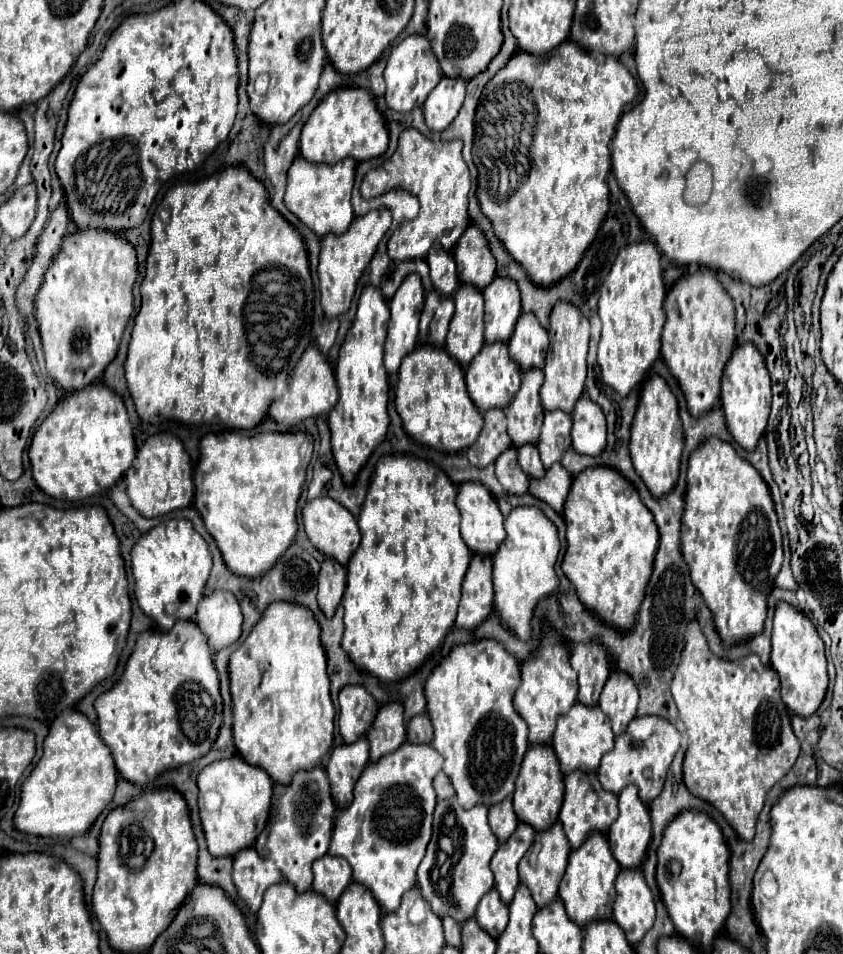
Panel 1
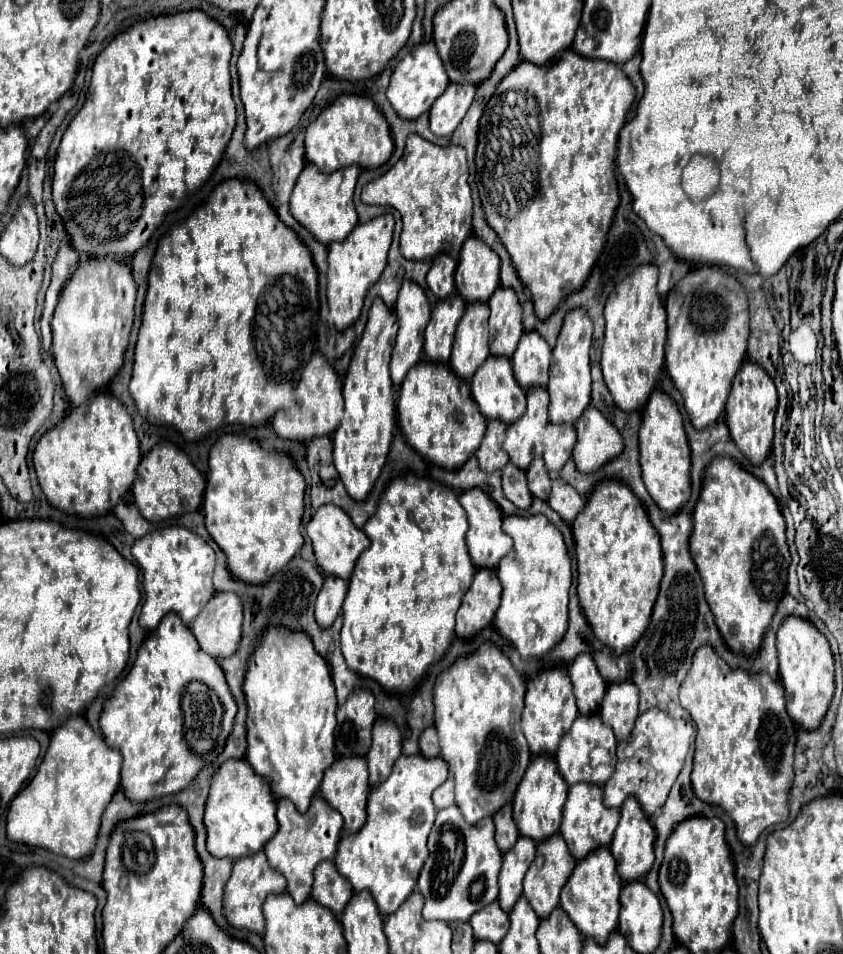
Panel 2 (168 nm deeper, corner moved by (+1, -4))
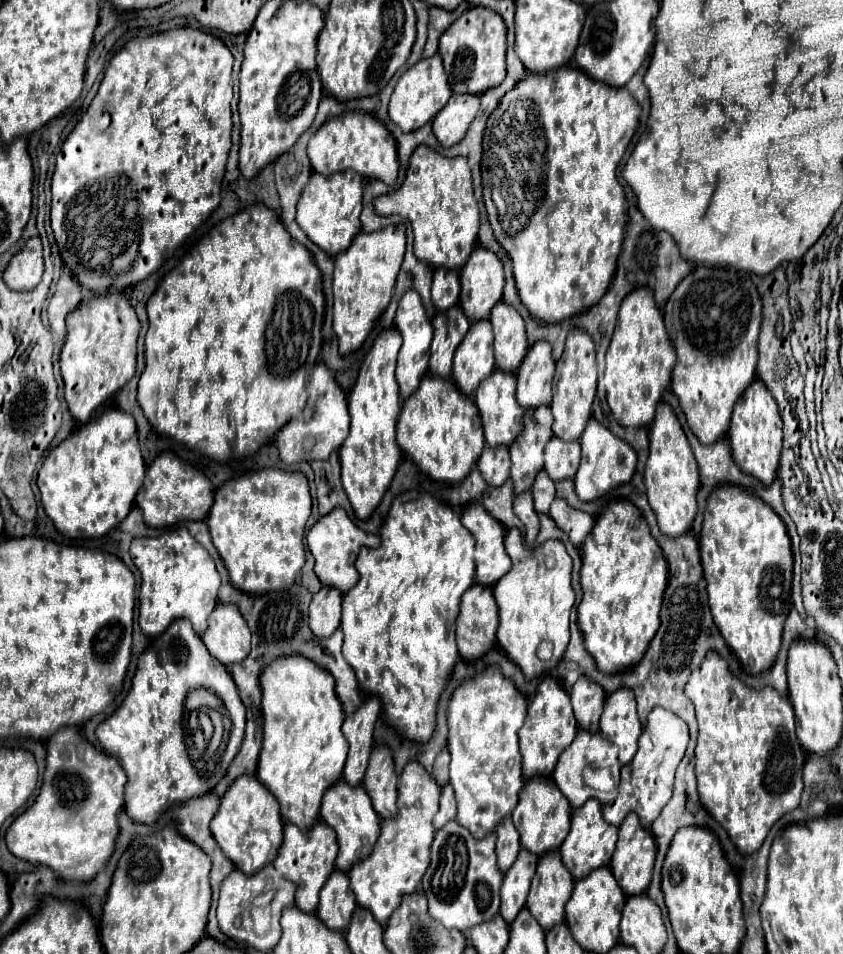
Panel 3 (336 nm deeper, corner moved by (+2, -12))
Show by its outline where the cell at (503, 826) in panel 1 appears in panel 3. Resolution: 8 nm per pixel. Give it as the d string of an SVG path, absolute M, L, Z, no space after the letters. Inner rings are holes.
M506 816L498 828L496 828L496 854L498 854L498 868L500 872L508 872L508 868L514 864L516 854L520 852L520 836L516 826L512 824L512 818Z

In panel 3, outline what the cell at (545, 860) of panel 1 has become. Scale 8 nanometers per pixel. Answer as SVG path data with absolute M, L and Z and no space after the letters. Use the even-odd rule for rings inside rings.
M548 852L540 858L532 888L528 894L528 910L538 920L538 924L548 930L564 920L564 906L572 896L574 878L564 868L560 852Z

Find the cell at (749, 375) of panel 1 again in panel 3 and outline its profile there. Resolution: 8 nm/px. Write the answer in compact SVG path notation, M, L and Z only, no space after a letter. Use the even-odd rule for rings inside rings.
M754 380L744 390L742 398L736 402L728 436L730 436L732 456L738 468L760 480L762 486L770 486L776 478L782 454L782 418L778 412L778 404L764 386L764 382Z

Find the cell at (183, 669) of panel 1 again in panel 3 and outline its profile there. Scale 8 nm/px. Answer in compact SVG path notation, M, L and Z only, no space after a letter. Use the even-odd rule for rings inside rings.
M174 620L150 648L138 658L132 688L120 708L96 728L102 750L116 756L128 774L126 782L126 814L140 824L154 824L172 804L184 804L196 796L210 792L224 776L240 750L246 730L246 710L238 696L238 688L226 670L204 648L200 636L188 620Z

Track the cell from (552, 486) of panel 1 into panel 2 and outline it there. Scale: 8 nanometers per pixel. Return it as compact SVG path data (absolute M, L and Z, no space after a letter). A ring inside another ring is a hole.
M555 478L551 484L551 492L547 498L549 506L565 520L565 522L573 522L575 516L583 510L585 506L585 498L573 488L569 486L565 480Z

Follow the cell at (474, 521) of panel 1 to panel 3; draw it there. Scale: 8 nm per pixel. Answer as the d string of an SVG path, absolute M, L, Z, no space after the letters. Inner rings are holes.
M470 504L462 512L462 524L476 540L476 582L494 586L512 566L504 550L506 528L494 520L480 504Z

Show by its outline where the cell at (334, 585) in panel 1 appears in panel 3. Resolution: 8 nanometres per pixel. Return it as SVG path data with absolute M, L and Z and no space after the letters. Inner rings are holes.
M324 586L318 594L314 594L310 604L310 628L316 636L328 638L340 626L340 610L342 610L342 594L336 588Z

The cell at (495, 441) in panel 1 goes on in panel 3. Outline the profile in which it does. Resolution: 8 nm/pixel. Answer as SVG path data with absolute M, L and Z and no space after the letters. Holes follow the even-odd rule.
M486 446L478 460L478 470L490 486L502 486L510 474L508 450L504 446L500 446L500 448Z

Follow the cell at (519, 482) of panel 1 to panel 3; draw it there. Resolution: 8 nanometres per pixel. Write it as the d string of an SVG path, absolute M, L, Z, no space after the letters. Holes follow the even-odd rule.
M524 492L524 494L516 496L514 512L524 522L526 540L532 544L536 540L536 536L538 536L538 530L540 530L540 518L538 518L538 512L534 510L534 500L532 500L530 492Z

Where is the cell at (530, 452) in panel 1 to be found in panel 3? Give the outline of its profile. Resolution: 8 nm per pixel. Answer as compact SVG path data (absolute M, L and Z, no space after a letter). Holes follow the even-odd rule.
M544 470L536 476L536 482L532 486L532 496L534 496L536 512L548 514L550 504L556 500L556 488L554 488L554 480Z

